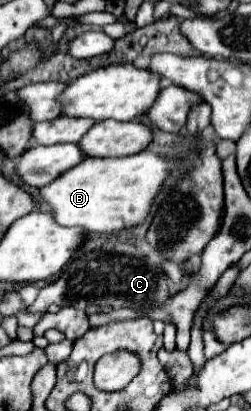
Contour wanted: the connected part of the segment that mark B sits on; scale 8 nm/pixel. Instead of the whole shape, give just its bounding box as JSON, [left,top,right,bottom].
[40,150,170,232]

